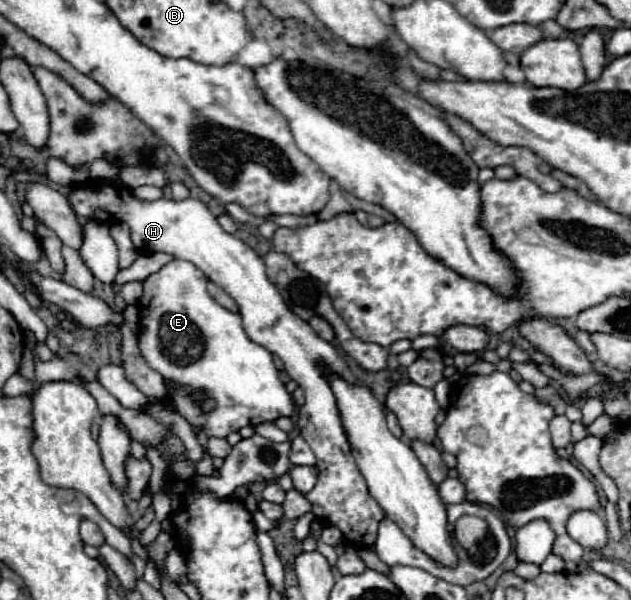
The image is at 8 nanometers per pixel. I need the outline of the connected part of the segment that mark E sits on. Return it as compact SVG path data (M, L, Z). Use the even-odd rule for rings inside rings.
M174 259L164 265L160 271L144 279L144 295L138 303L140 311L140 331L138 343L144 361L158 371L164 381L172 381L170 393L176 411L186 417L194 427L204 429L208 437L228 437L232 431L238 431L246 425L256 427L264 421L276 421L278 417L290 417L294 411L292 395L286 391L284 383L278 379L278 369L274 367L272 353L262 345L250 341L242 327L240 313L230 313L222 309L206 291L206 275L188 261ZM198 393L206 393L214 401L210 413L202 413L202 407L196 399Z

